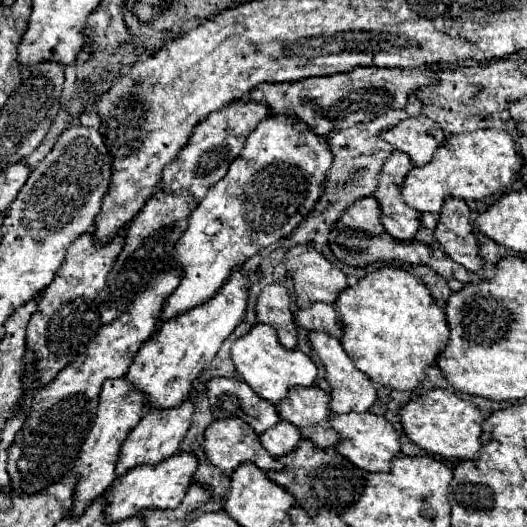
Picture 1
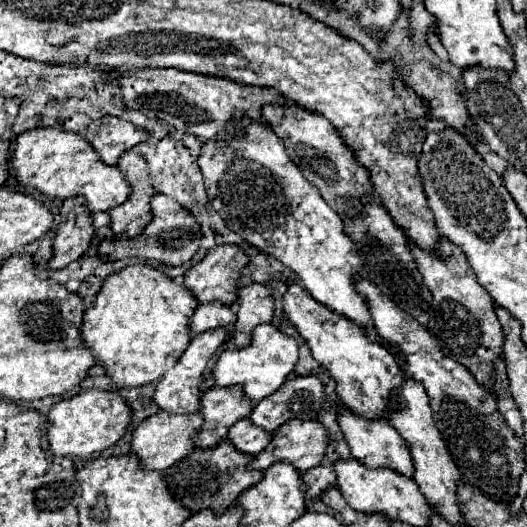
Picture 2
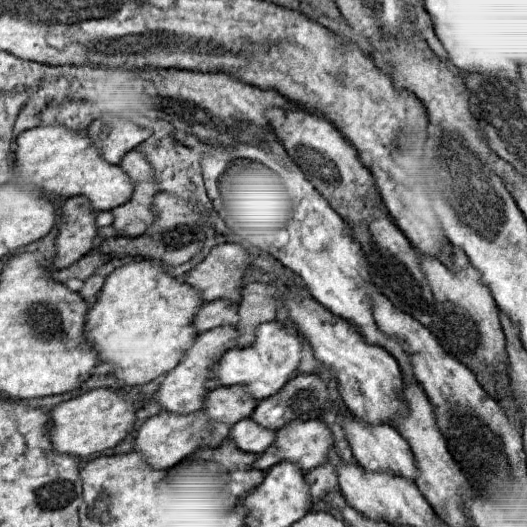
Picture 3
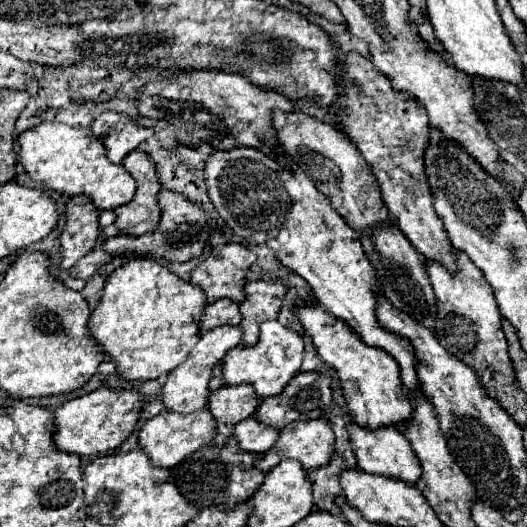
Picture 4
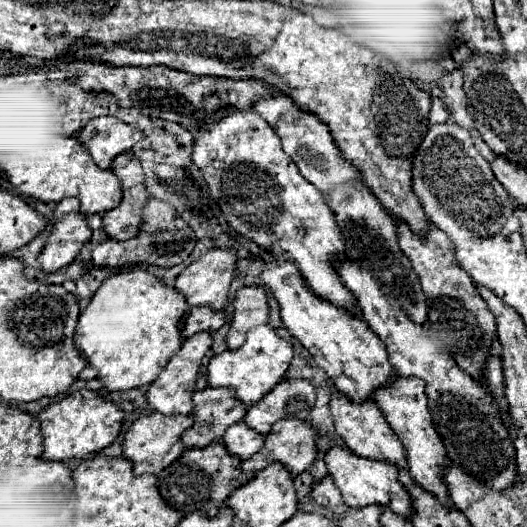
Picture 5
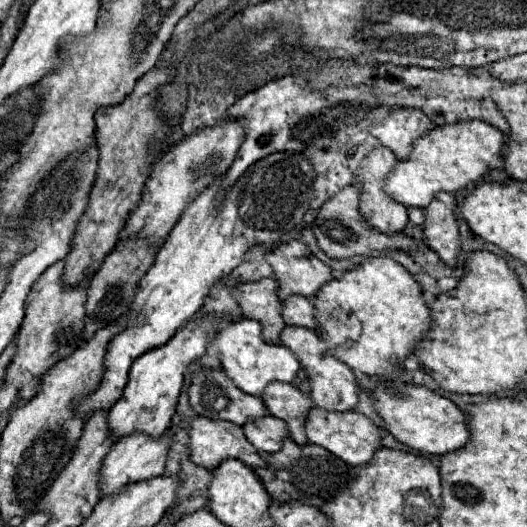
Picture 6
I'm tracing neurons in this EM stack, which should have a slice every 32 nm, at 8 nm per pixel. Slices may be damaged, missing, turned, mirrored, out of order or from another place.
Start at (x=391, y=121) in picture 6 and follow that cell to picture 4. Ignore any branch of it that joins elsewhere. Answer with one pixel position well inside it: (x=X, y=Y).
(x=129, y=135)

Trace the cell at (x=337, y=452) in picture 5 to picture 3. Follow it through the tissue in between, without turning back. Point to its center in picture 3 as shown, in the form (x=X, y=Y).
(x=377, y=495)

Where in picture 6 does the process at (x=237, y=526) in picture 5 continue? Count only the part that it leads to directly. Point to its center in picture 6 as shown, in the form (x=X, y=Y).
(x=235, y=497)

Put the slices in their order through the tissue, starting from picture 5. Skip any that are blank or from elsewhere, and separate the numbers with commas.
5, 1, 2, 3, 4, 6

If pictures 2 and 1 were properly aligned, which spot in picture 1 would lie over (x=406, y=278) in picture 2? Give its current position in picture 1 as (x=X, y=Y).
(x=120, y=278)

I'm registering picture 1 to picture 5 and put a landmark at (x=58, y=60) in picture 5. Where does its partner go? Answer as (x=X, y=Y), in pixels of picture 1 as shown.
(x=468, y=60)

